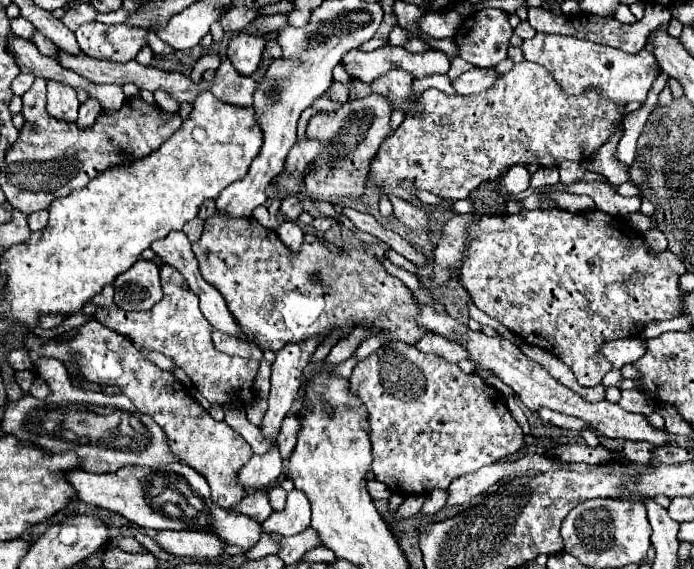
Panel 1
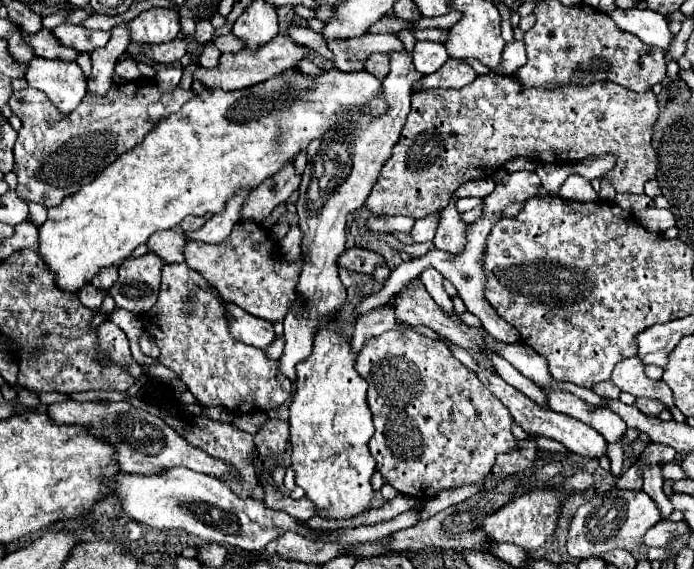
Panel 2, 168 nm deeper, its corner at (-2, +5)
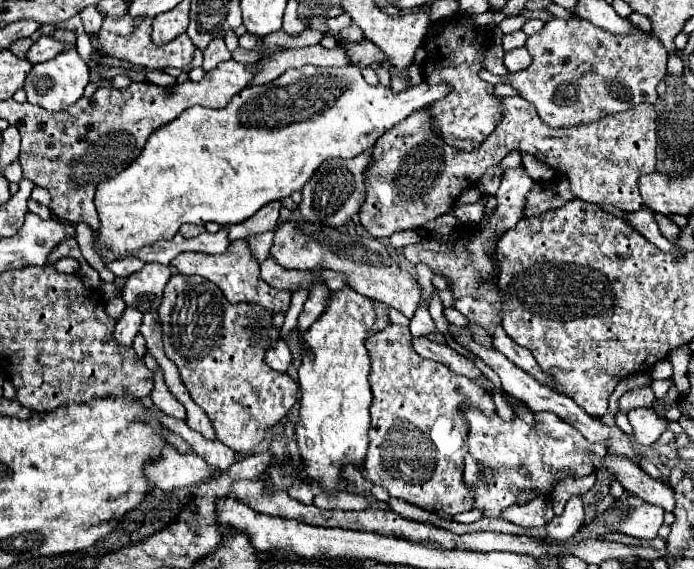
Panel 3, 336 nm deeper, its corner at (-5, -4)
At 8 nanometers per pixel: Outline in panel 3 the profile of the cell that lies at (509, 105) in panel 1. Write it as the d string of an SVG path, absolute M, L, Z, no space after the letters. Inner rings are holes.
M504 97L504 119L488 135L480 149L470 153L458 151L432 135L432 119L426 111L414 111L396 127L386 131L374 145L372 161L366 169L366 201L360 207L362 227L378 239L392 233L418 229L452 209L468 181L478 183L484 171L498 165L510 151L530 153L554 171L570 179L574 197L612 205L624 213L640 211L642 197L638 177L656 171L656 111L654 105L642 103L630 111L608 115L592 125L552 129L538 117L534 105L524 97Z

